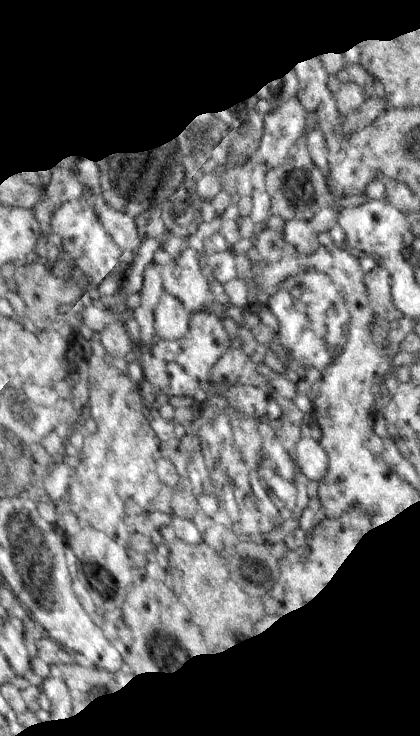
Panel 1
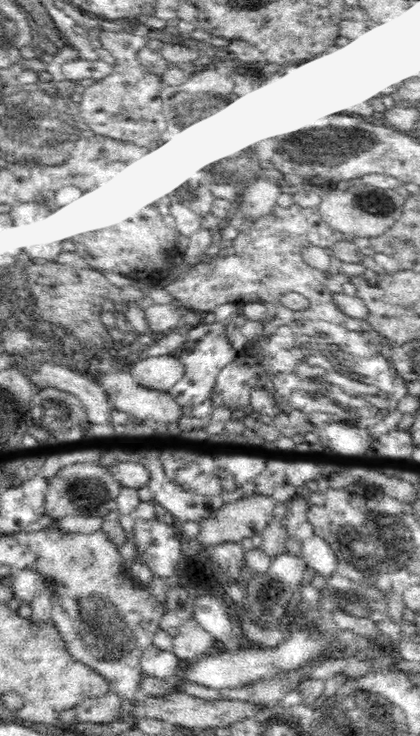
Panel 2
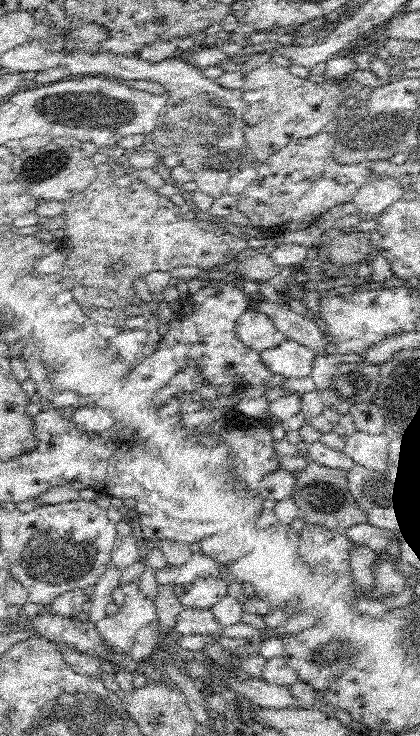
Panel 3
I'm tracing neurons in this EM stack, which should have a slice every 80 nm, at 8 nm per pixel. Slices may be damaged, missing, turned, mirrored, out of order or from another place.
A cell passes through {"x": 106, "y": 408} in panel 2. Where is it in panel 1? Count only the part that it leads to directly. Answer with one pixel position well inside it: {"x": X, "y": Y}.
{"x": 122, "y": 228}

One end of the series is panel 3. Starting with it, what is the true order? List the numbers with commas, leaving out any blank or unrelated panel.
3, 1, 2

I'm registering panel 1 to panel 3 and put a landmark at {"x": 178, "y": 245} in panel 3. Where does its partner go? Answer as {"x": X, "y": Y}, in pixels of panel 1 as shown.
{"x": 123, "y": 425}

